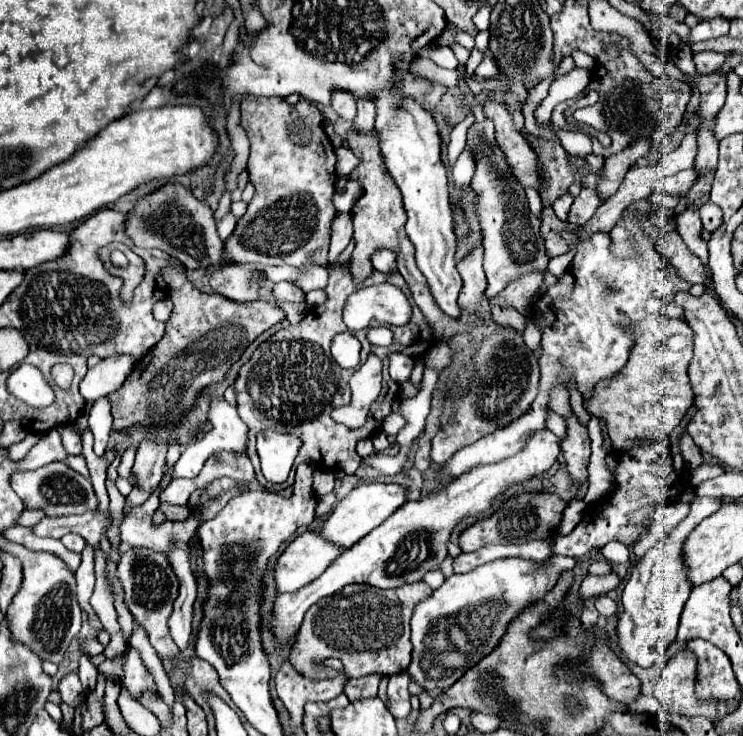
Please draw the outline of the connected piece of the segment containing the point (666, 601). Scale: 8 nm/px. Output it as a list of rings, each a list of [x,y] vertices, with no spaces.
[[[697,498],[691,504],[691,514],[679,522],[679,526],[673,528],[673,532],[661,540],[655,548],[647,550],[647,554],[633,566],[629,582],[623,590],[623,612],[619,614],[615,634],[617,634],[617,646],[625,652],[625,656],[641,666],[651,668],[655,664],[661,664],[665,660],[665,650],[677,636],[677,624],[679,614],[683,610],[683,604],[689,598],[691,586],[687,582],[687,568],[681,560],[681,548],[689,532],[707,516],[717,512],[721,506],[721,500],[717,498]]]

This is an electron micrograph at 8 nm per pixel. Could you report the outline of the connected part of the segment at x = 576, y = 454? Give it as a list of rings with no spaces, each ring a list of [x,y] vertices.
[[[573,414],[567,418],[567,438],[561,444],[561,450],[567,460],[567,468],[571,474],[571,480],[581,486],[581,480],[587,480],[587,466],[591,456],[591,440],[587,434],[587,428],[577,422],[577,416]]]

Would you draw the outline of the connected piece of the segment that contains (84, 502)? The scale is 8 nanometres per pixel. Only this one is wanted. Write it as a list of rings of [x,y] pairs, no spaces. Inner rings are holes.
[[[51,462],[49,466],[41,466],[29,472],[13,472],[9,482],[15,494],[25,502],[27,510],[45,510],[47,516],[83,514],[97,508],[97,498],[91,482],[79,472],[71,470],[65,462]]]

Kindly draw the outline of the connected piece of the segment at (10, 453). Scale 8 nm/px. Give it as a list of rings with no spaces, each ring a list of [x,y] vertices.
[[[27,434],[27,438],[25,438],[23,442],[17,442],[17,444],[9,446],[9,448],[5,450],[5,456],[11,458],[11,460],[21,460],[21,458],[25,458],[25,454],[31,450],[31,446],[33,446],[37,440],[39,440],[37,434]]]

